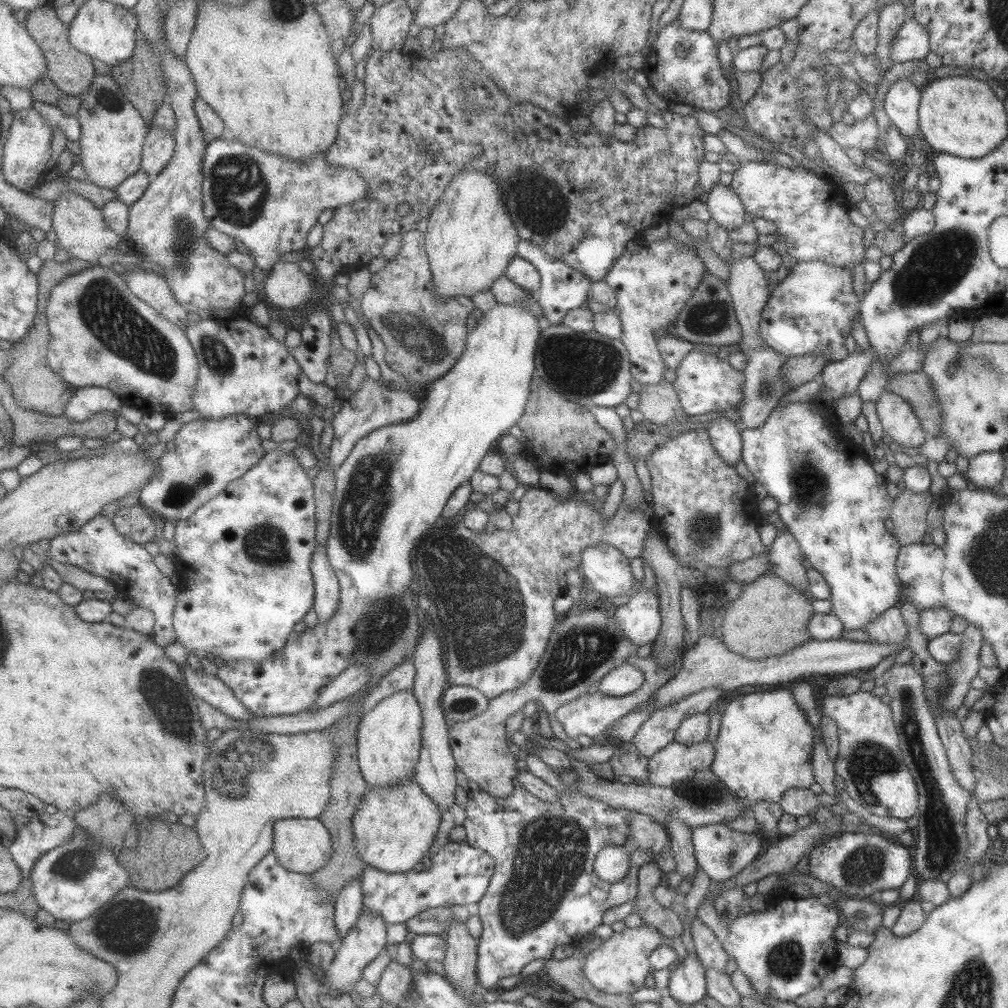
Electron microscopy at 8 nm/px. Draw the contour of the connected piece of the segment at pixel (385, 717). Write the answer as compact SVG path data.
M411 690L381 699L359 720L356 728L358 769L367 789L394 786L414 776L421 748L422 716Z

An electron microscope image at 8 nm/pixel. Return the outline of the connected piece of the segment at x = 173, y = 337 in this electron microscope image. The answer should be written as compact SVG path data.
M94 265L83 269L77 274L73 274L60 282L53 290L50 296L50 303L46 310L48 318L48 333L52 339L49 343L48 362L50 368L60 375L66 382L79 389L87 386L101 386L113 390L122 400L123 404L130 405L139 409L143 414L152 414L153 412L167 413L174 416L177 413L191 411L191 396L193 396L195 384L198 381L198 360L195 356L193 346L187 338L185 330L180 329L178 324L171 322L166 316L163 316L156 308L153 308L147 301L141 300L131 289L125 275L115 273L111 267Z

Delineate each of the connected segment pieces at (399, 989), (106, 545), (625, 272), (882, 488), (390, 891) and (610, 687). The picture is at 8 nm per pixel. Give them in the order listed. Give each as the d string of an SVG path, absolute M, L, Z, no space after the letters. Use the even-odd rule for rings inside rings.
M389 960L389 963L382 971L379 983L376 985L376 993L381 997L382 1002L387 1004L399 1004L408 992L411 984L413 970Z
M97 515L77 532L59 535L49 541L49 552L59 562L72 564L91 574L113 580L119 587L123 586L123 592L137 607L153 610L156 614L156 625L151 636L161 648L177 641L174 614L179 600L179 587L171 584L169 576L163 575L149 550L117 530L110 516Z
M669 236L659 242L651 242L647 248L640 248L637 252L624 250L621 255L616 256L611 268L602 278L613 289L616 296L616 306L619 308L618 315L622 326L620 339L629 356L629 374L641 386L657 385L664 380L663 373L666 366L655 350L653 332L657 332L659 328L666 329L671 323L674 324L678 312L691 296L693 289L699 284L699 279L705 271L706 268L697 253L695 255L694 251Z
M814 399L808 402L787 403L785 406L777 406L773 408L771 414L769 414L769 417L761 427L750 432L743 430L741 435L741 461L743 461L743 464L745 464L749 472L754 476L754 480L765 489L767 495L771 496L777 502L776 512L781 522L786 526L787 531L798 542L803 558L807 558L811 568L819 571L823 575L825 582L829 585L829 600L832 604L830 612L842 622L844 630L862 630L870 620L878 618L884 610L894 606L895 601L898 599L901 582L896 575L896 556L900 544L883 525L883 520L888 516L888 512L892 506L892 499L889 498L886 492L887 480L884 473L880 471L876 472L872 468L873 462L864 459L861 447L847 437L840 437L839 431L840 424L833 419L833 413L831 413L829 407L819 404Z
M448 841L430 857L429 869L387 874L375 868L365 867L361 874L362 908L381 917L385 924L399 924L409 918L437 906L469 905L477 903L485 894L494 872L491 856L483 850L472 848L466 843Z
M623 662L602 676L598 691L612 697L625 696L637 690L643 681L641 670L629 662Z

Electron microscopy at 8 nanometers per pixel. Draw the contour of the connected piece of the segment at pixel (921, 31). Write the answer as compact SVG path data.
M909 19L899 27L899 32L892 38L889 52L892 64L909 60L924 60L930 51L927 29Z

